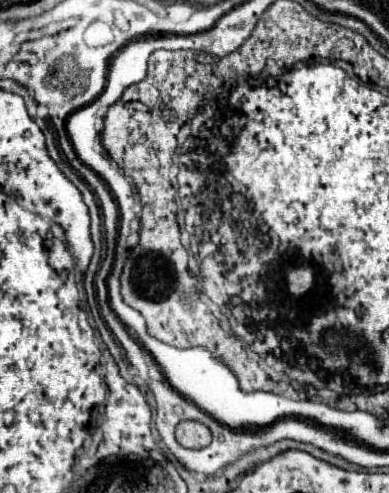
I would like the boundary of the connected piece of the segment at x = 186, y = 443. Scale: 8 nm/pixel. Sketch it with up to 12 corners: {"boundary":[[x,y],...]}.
{"boundary":[[180,421],[176,439],[182,447],[202,449],[212,433],[200,421]]}

